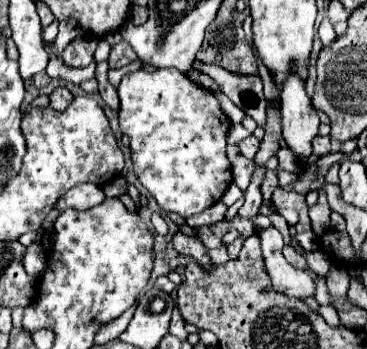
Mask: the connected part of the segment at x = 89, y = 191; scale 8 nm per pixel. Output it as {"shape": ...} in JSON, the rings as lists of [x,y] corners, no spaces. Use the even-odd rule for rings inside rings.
{"shape":[[[80,183],[76,187],[72,187],[58,203],[56,207],[60,211],[72,207],[72,209],[78,209],[78,211],[86,211],[86,209],[92,209],[96,207],[98,203],[102,203],[106,199],[104,191],[100,185],[94,185],[94,183]]]}

